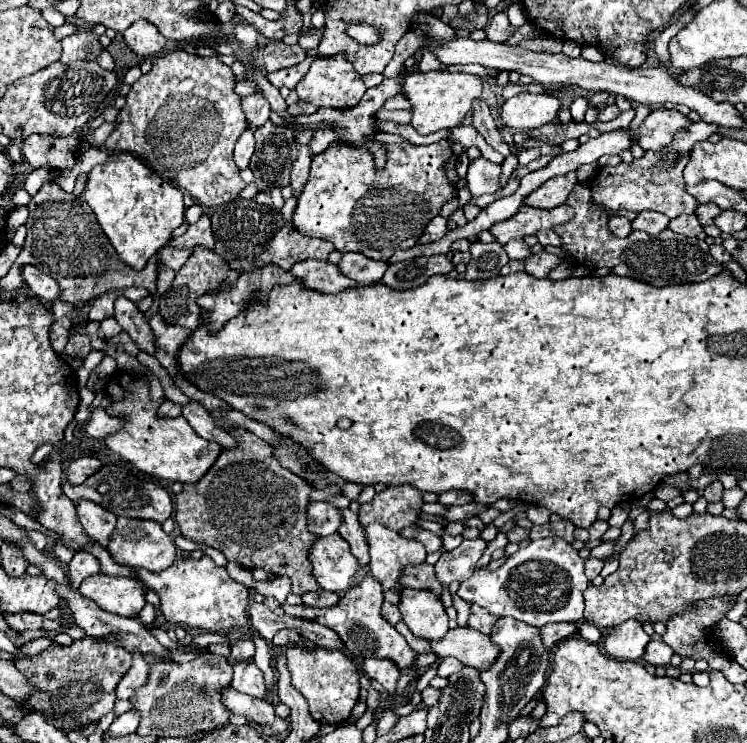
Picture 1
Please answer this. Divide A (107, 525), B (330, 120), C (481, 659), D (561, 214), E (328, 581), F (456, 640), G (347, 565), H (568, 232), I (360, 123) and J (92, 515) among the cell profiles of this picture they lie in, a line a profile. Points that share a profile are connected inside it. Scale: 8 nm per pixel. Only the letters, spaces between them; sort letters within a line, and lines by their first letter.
A J
B I
C F
D
E G
H

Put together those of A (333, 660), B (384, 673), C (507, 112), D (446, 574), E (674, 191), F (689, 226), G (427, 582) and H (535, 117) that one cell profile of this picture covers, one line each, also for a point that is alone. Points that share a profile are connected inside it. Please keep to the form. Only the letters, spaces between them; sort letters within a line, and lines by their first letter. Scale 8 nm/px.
A
B
C H
D
E
F
G

